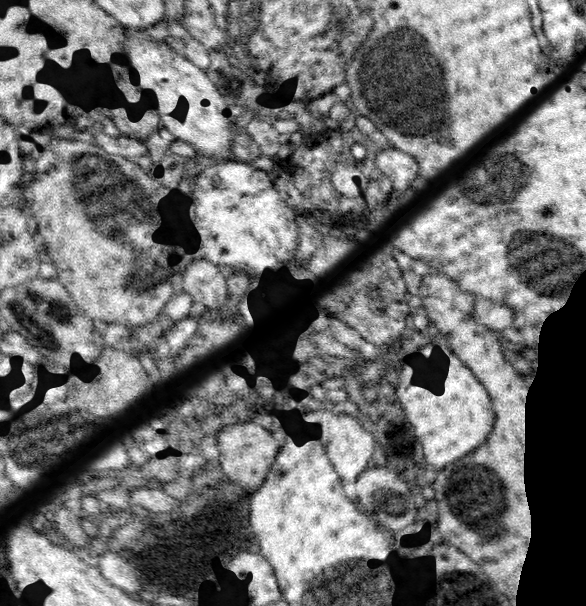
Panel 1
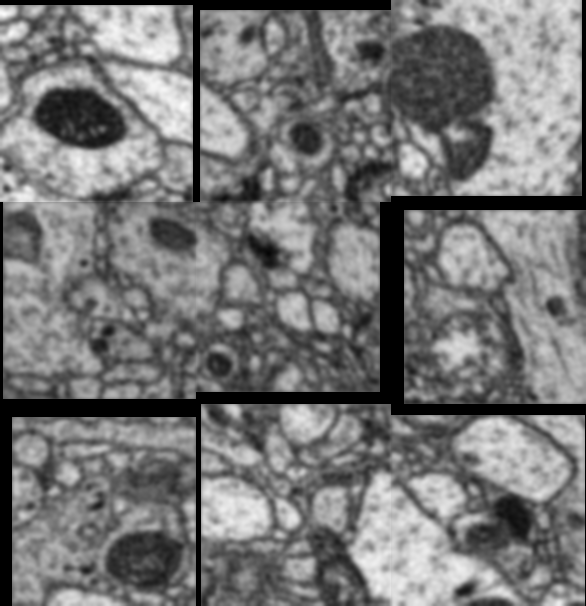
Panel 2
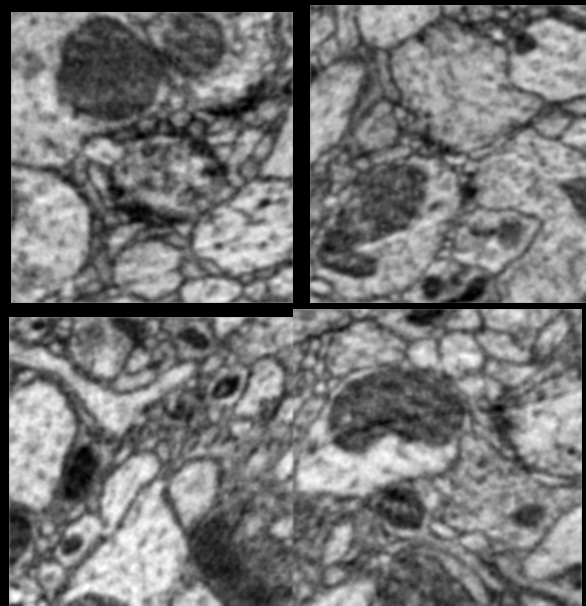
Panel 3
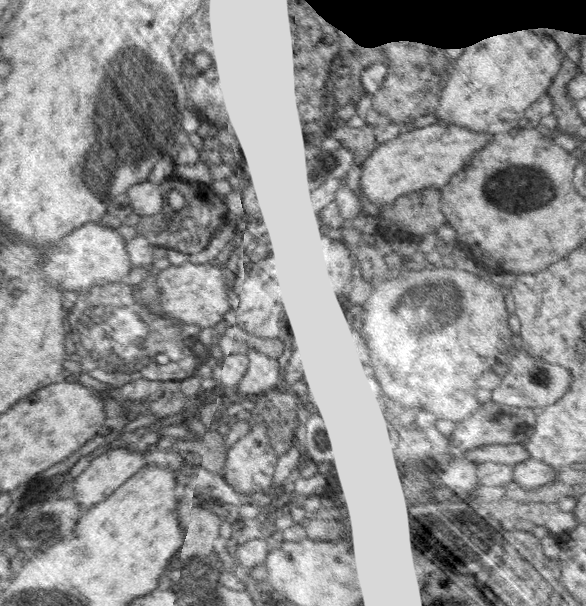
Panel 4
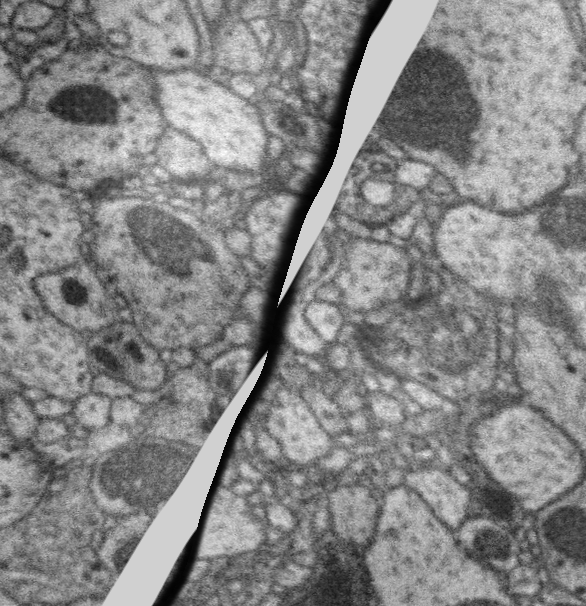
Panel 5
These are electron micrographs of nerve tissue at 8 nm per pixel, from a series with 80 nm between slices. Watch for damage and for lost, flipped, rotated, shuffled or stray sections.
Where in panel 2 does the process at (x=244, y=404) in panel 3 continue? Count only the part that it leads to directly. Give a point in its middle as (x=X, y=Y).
(x=305, y=417)

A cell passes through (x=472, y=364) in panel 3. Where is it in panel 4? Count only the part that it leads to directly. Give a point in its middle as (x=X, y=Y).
(x=529, y=474)

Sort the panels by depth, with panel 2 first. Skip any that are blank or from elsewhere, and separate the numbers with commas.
2, 4, 5, 1, 3

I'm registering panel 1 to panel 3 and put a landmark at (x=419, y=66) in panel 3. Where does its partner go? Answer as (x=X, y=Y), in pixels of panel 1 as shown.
(x=89, y=36)

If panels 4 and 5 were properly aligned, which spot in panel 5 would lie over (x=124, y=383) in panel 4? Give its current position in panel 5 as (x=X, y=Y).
(x=443, y=391)

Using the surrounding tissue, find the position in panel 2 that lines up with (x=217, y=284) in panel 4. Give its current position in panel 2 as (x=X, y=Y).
(x=344, y=252)

